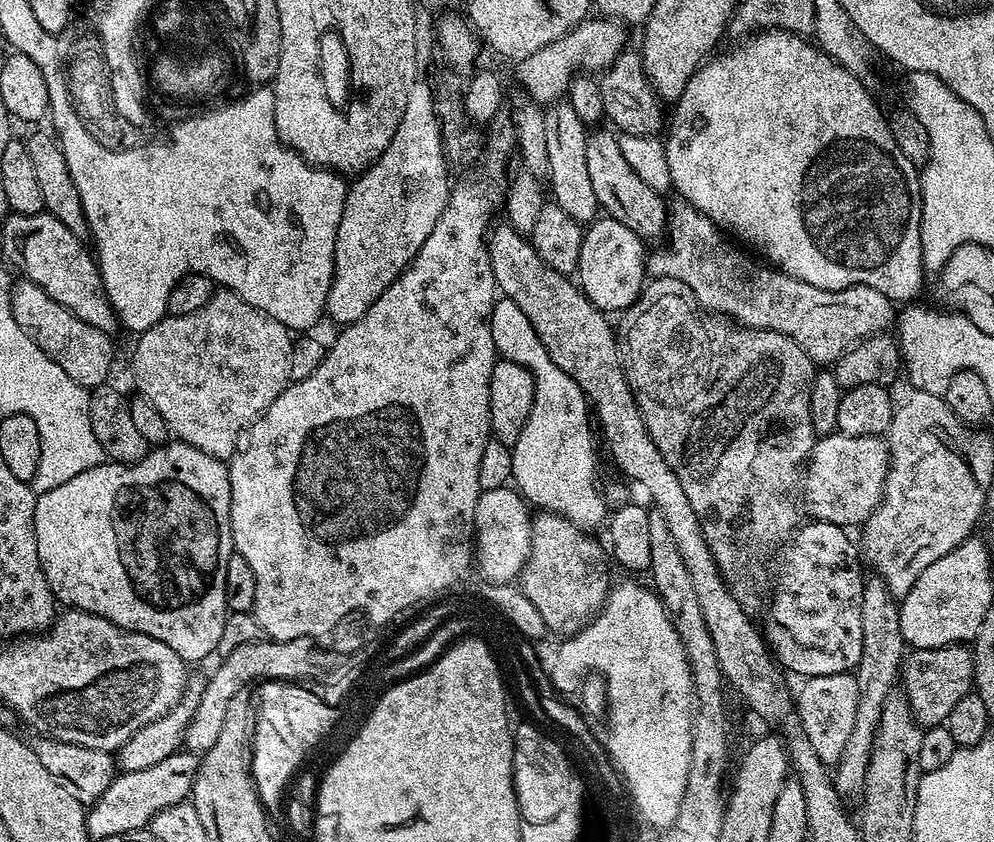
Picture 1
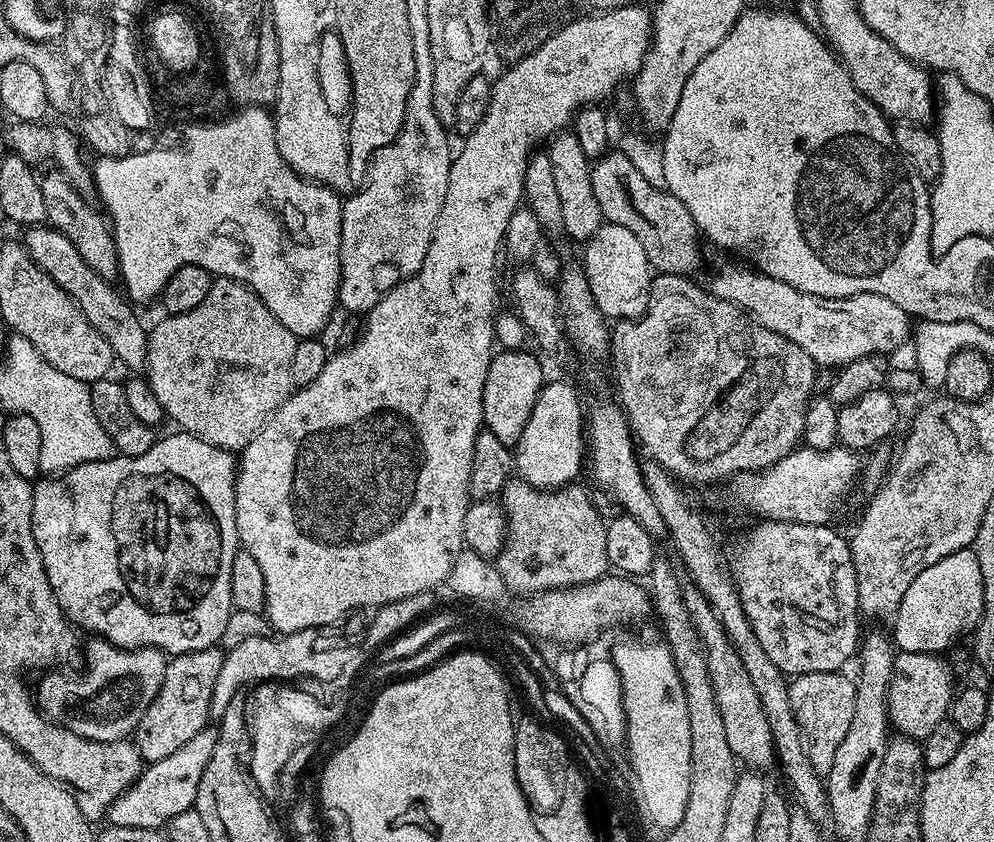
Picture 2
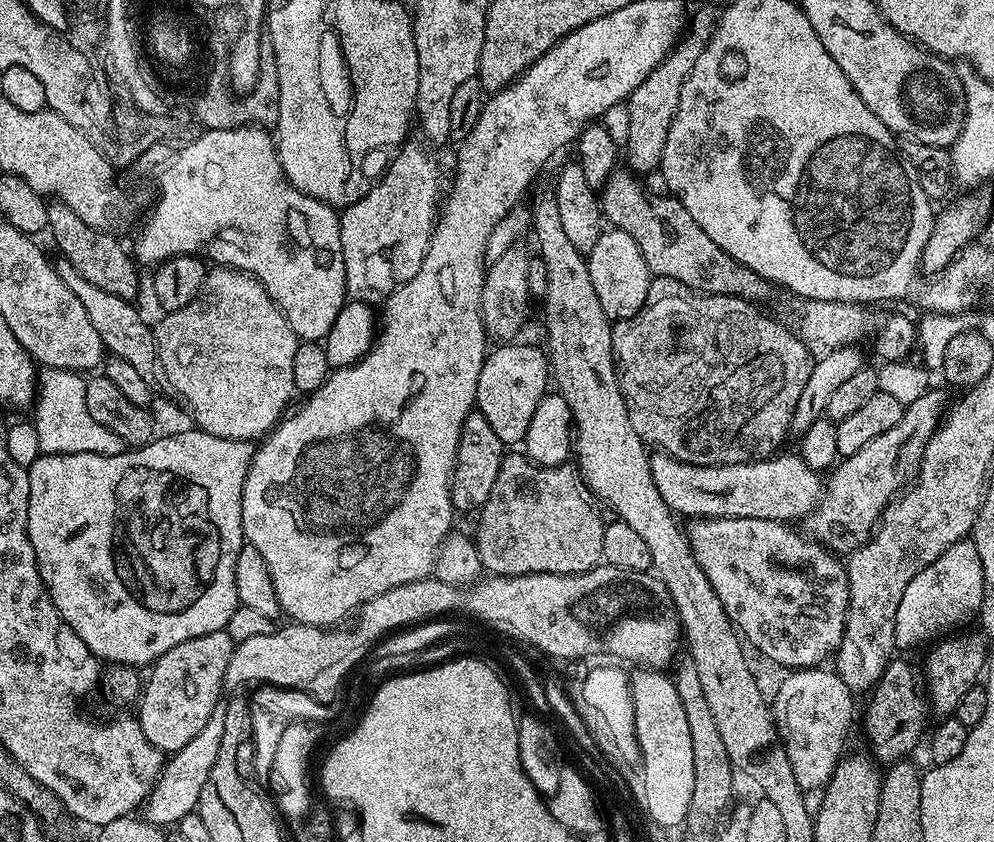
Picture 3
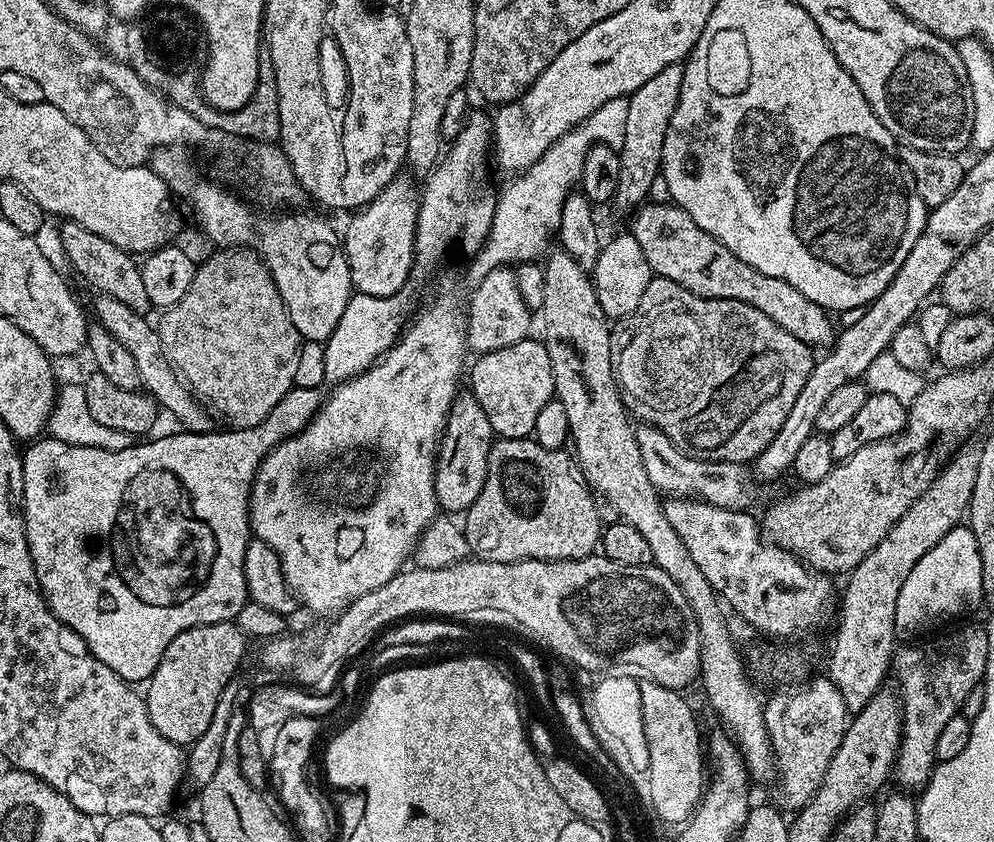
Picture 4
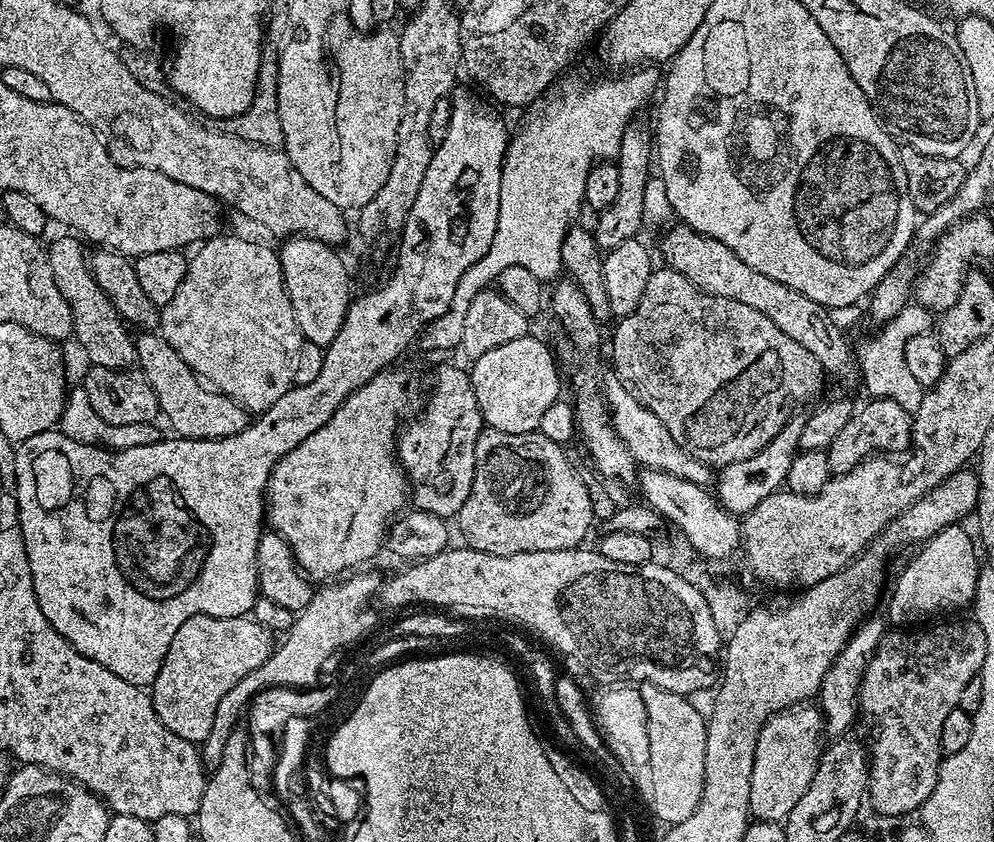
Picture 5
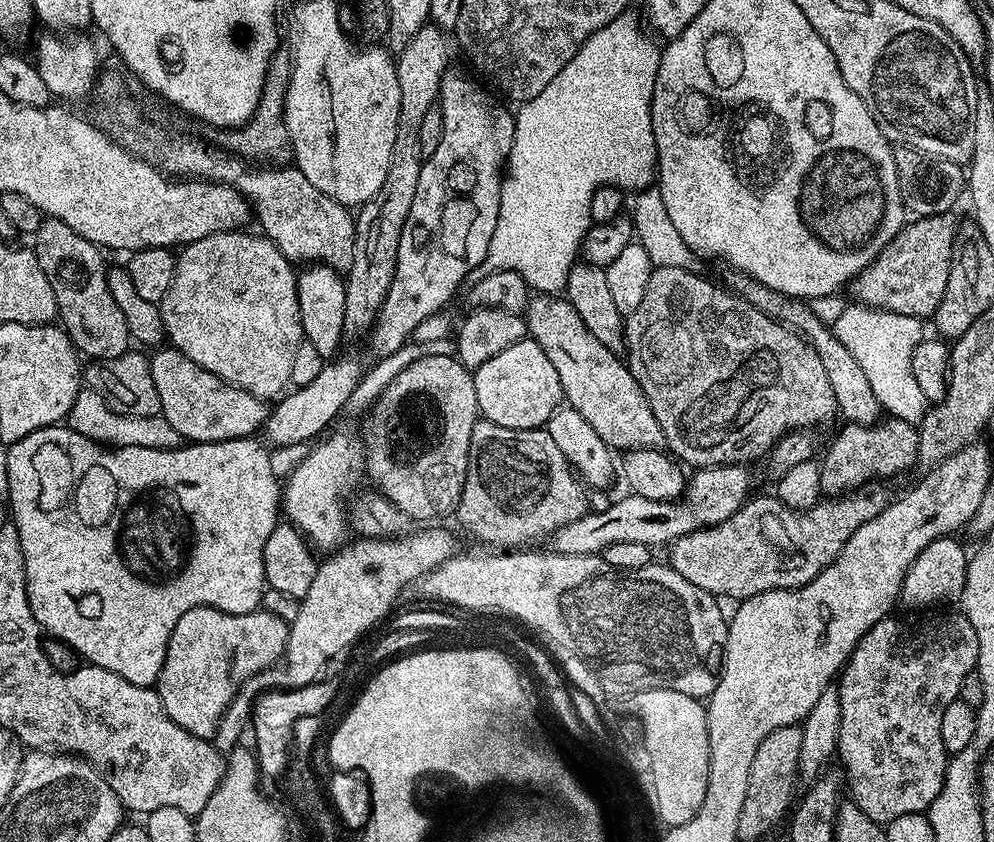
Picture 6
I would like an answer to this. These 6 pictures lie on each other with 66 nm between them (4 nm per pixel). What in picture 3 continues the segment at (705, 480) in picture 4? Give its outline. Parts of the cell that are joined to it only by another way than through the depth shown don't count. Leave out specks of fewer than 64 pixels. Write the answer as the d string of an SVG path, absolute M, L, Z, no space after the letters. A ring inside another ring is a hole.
M669 452L651 453L654 486L662 494L662 502L677 517L762 518L781 522L803 521L820 503L821 473L814 471L798 454L773 454L746 464L687 464Z

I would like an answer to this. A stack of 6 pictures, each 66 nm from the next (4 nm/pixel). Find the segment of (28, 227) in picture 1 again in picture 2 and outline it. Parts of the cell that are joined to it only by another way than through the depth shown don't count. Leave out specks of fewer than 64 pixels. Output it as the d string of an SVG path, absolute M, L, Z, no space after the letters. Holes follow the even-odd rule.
M37 226L27 229L23 233L22 247L28 253L37 266L51 278L55 284L66 294L72 296L77 306L82 310L86 322L110 342L110 350L117 361L120 360L128 368L143 369L148 362L148 334L149 329L140 325L140 320L135 316L133 305L119 291L112 289L113 285L102 279L86 262L82 262L82 256L78 250L74 250L74 244L66 238L58 229L51 226Z

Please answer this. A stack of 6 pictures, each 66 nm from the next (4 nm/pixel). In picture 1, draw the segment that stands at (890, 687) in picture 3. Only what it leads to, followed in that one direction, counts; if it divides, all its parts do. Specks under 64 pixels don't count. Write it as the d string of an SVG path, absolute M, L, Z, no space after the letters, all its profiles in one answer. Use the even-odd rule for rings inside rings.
M951 644L941 648L917 648L905 655L902 665L902 694L908 699L910 710L921 728L934 728L943 725L948 719L950 710L954 710L954 706L962 698L966 698L968 692L973 691L974 662L972 661L972 653L971 647Z

